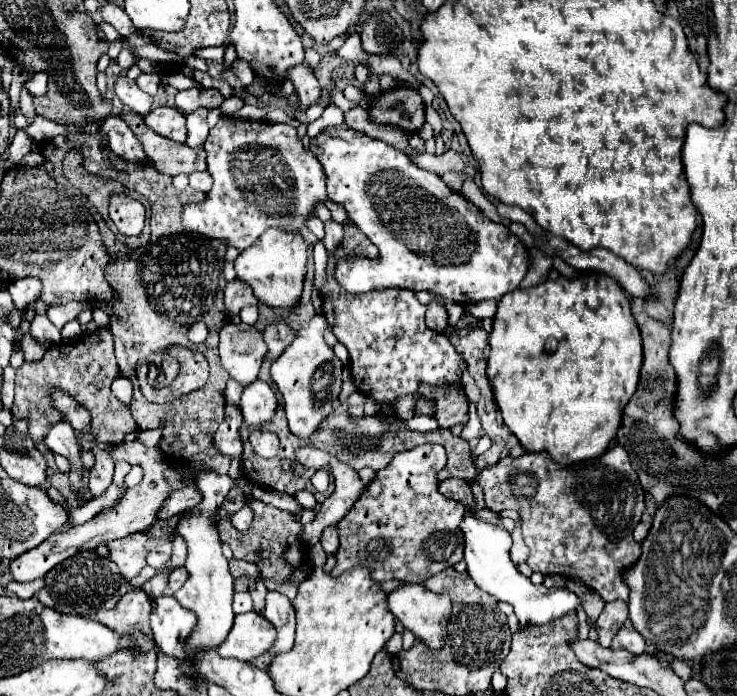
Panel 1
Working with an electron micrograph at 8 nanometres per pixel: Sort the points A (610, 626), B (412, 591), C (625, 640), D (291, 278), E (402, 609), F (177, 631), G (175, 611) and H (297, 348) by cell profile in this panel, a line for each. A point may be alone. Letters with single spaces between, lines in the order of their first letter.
A
B E
C
D
F G
H

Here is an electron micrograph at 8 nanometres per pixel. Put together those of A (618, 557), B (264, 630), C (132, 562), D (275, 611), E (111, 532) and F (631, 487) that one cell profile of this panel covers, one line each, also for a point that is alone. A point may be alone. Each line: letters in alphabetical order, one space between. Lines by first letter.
A F
B
C
D
E

